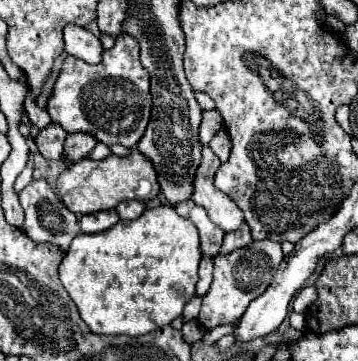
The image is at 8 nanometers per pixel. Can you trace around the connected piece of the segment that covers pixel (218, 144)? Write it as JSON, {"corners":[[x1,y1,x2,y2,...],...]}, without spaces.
{"corners":[[219,130,219,134,215,134,213,142,209,144,211,150,215,152,215,156,221,160,221,162,227,162,229,158,229,152,231,152,231,138,225,130]]}

